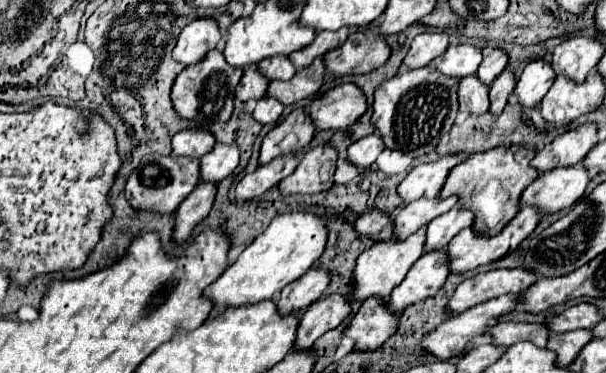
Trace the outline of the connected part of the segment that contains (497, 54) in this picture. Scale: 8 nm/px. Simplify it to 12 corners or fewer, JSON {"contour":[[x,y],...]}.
{"contour":[[486,45],[478,67],[482,83],[492,83],[508,65],[502,47]]}

